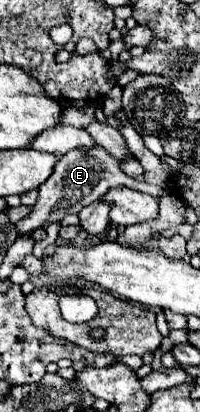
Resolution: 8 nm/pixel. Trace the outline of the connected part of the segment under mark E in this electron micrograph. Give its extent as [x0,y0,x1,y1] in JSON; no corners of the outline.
[16,145,172,235]

